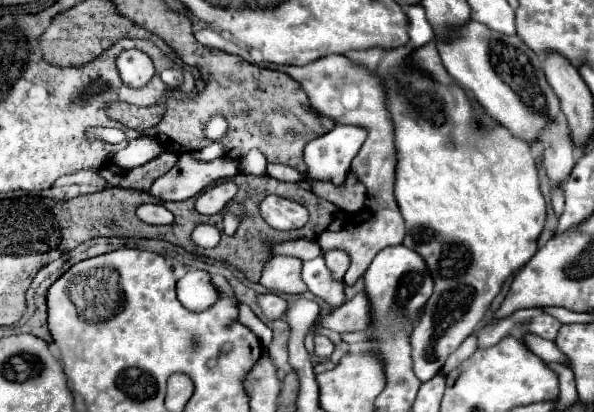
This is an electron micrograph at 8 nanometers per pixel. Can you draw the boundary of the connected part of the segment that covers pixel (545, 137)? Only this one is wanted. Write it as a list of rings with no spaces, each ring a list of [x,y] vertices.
[[[554,122],[540,138],[544,146],[544,168],[552,188],[558,188],[570,176],[570,170],[576,162],[574,144],[568,132],[566,122]]]

